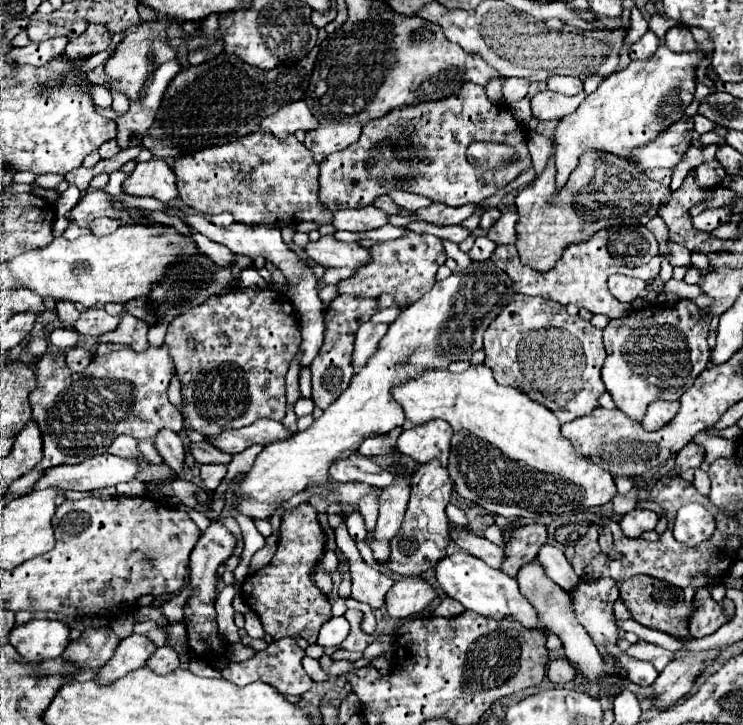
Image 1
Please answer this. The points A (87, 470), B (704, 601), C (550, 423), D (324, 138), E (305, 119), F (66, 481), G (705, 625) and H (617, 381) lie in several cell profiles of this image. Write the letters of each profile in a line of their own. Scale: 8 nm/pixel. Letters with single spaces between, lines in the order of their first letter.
A F
B G
C
D
E
H

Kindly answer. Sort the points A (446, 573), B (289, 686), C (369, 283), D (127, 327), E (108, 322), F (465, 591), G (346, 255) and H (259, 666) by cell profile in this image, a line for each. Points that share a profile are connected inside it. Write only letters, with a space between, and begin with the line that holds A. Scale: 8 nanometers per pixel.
A F
B H
C
D
E
G

